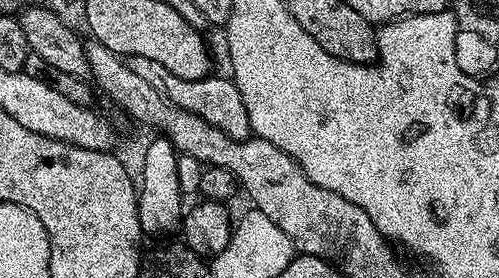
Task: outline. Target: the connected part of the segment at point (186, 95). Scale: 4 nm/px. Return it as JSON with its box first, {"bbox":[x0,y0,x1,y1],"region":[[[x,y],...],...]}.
{"bbox":[127,57,252,141],"region":[[[142,57],[127,58],[130,71],[135,71],[154,91],[158,91],[171,105],[176,105],[182,111],[188,111],[198,115],[236,141],[243,141],[245,137],[252,133],[250,119],[246,115],[246,103],[242,103],[242,95],[238,87],[227,76],[216,77],[209,75],[202,79],[180,79],[177,75],[172,75],[159,63],[154,63],[151,59]]]}

